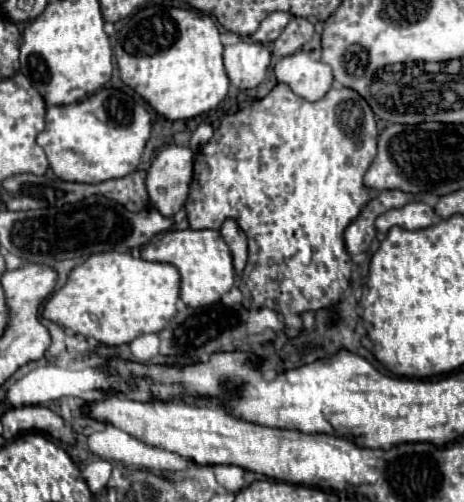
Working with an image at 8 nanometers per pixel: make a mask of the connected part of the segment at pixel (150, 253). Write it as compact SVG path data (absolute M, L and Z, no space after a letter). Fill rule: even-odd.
M170 229L160 239L150 241L142 249L142 257L146 261L170 263L180 271L180 277L182 277L180 299L188 307L212 305L212 303L220 301L220 297L224 293L228 293L232 289L232 285L236 283L236 271L234 271L230 247L222 239L220 231L214 231L214 229L200 229L200 231L194 231L194 229L184 229L184 231Z

